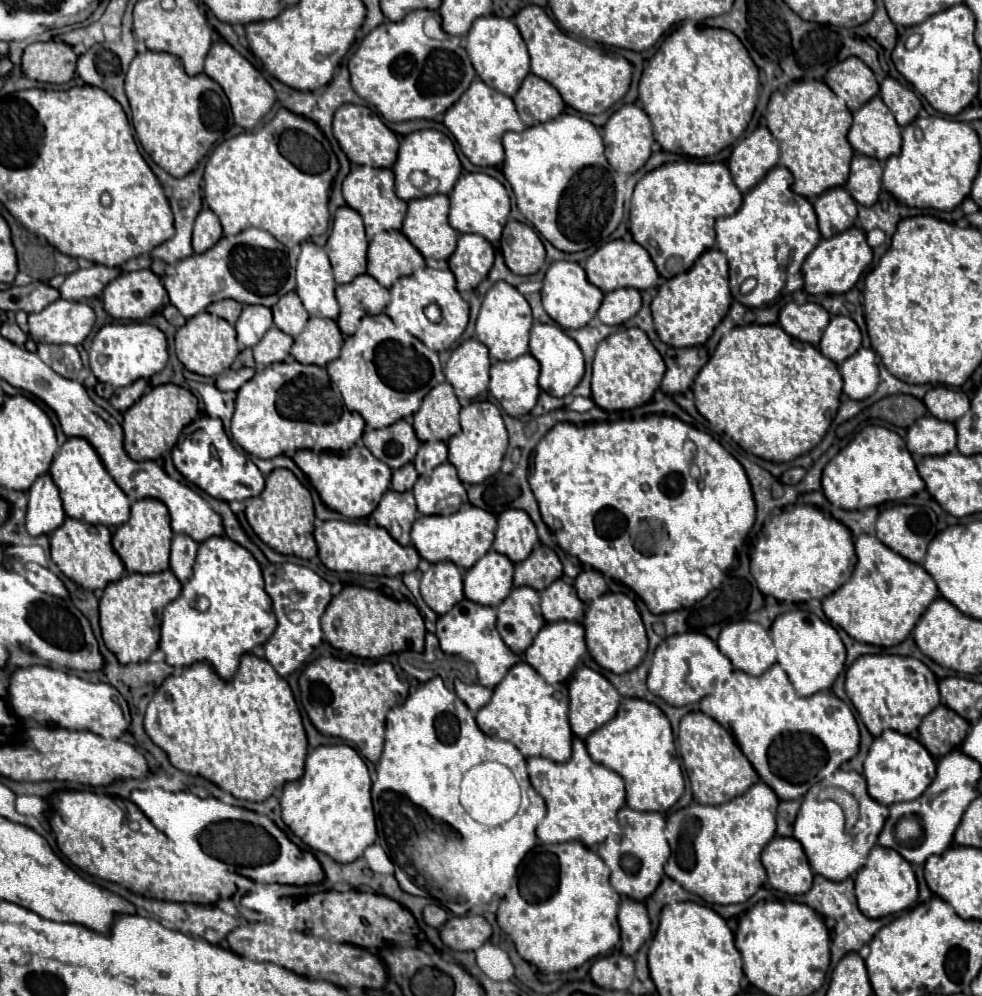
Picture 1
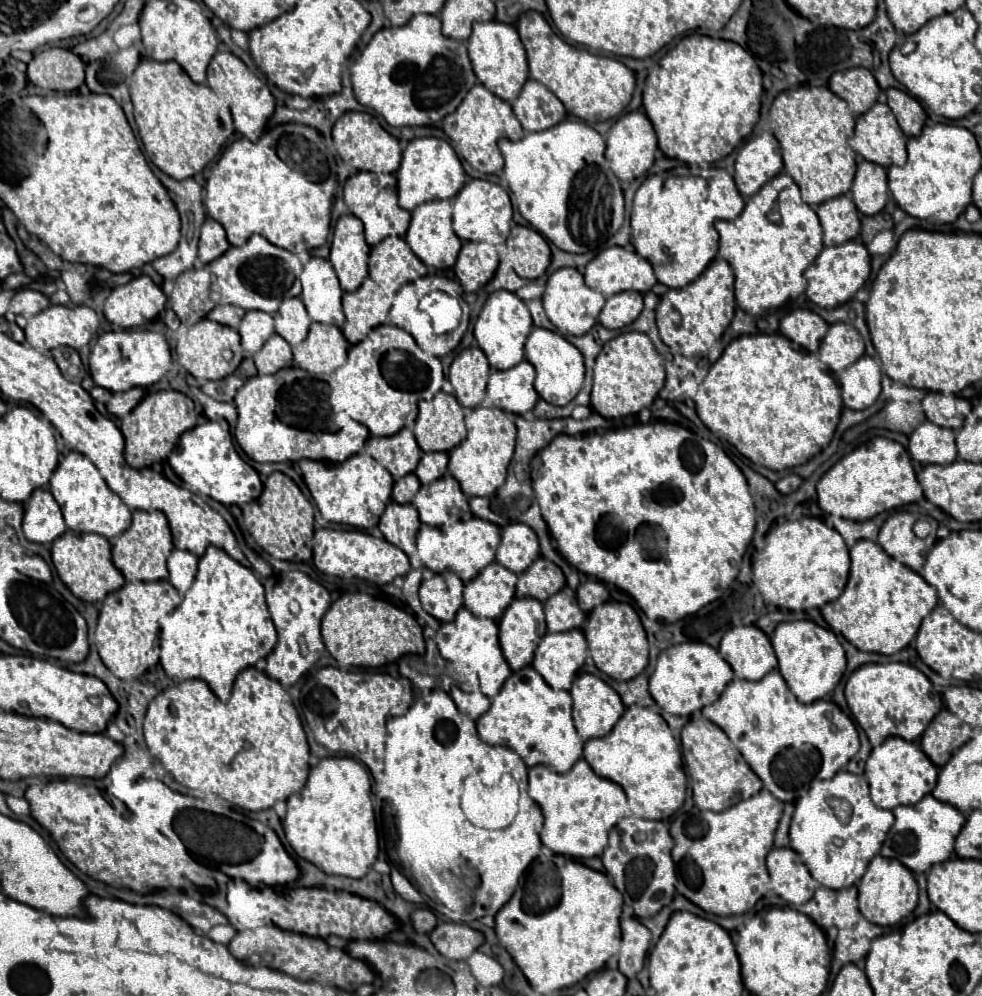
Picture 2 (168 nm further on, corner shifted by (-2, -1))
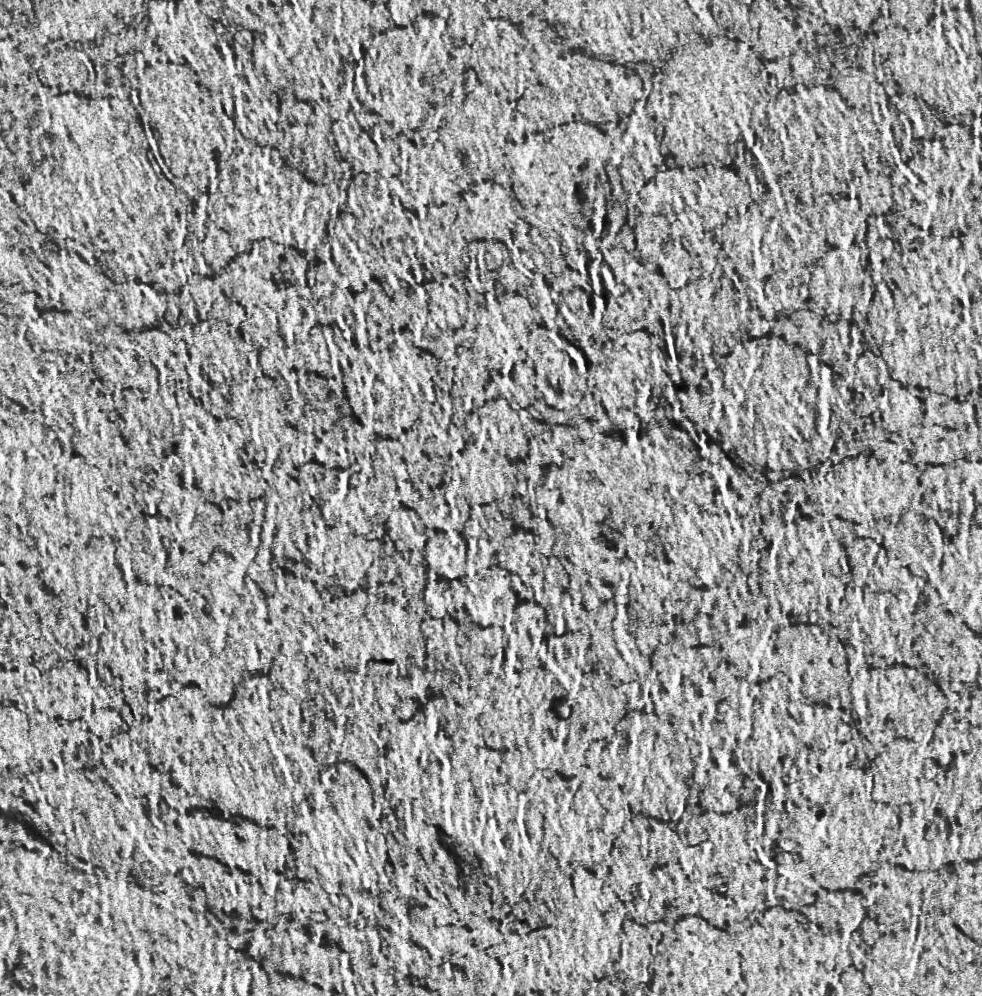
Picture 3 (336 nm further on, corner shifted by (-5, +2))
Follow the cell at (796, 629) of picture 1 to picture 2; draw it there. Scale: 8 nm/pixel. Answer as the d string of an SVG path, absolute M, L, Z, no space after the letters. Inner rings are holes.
M810 620L782 622L776 626L774 636L770 640L778 662L774 669L780 670L788 688L802 704L812 704L820 698L826 698L836 688L846 670L844 648L836 640L834 632L820 628Z

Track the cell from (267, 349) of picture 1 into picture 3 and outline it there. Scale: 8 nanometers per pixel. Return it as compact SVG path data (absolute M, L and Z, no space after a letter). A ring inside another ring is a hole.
M275 335L269 341L269 347L259 357L259 367L265 375L273 379L281 379L287 371L295 367L295 353L291 351L291 347L287 347L281 335Z

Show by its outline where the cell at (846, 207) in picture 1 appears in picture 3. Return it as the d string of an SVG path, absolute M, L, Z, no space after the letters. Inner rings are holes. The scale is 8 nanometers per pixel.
M853 197L835 199L823 209L823 227L829 241L837 247L859 245L865 241L867 225L865 215L859 211L859 203Z

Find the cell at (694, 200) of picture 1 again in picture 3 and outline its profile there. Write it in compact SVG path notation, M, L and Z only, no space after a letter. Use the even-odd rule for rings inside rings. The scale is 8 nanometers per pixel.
M685 166L659 171L635 195L633 233L637 257L663 275L665 285L671 289L695 285L709 277L721 259L723 221L741 217L749 201L733 169Z

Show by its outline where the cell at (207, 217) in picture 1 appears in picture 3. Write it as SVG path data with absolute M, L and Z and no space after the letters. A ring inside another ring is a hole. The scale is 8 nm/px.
M213 223L209 225L209 231L203 243L203 257L211 269L221 269L235 257L235 249L227 231L219 229Z

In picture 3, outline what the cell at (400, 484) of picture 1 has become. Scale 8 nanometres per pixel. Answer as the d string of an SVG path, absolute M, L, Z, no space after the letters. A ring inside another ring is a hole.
M403 481L403 483L397 485L397 503L401 507L415 509L419 497L421 497L421 491L419 491L419 487L413 481Z

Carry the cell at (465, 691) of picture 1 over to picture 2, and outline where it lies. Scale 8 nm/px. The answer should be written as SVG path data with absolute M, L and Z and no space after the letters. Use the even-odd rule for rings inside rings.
M452 686L450 696L452 696L452 700L456 702L456 708L458 708L462 714L470 716L472 720L480 718L480 716L490 708L490 700L488 700L482 692L462 692L460 688Z

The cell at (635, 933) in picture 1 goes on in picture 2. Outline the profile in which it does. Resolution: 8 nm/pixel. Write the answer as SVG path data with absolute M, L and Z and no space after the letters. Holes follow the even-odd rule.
M636 918L622 922L622 950L618 954L618 970L630 980L634 978L646 960L650 948L650 930Z

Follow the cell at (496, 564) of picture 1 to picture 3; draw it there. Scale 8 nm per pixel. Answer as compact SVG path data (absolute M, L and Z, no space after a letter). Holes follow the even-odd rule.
M505 569L479 581L479 589L465 589L463 603L469 619L477 625L495 625L519 603L521 579Z

